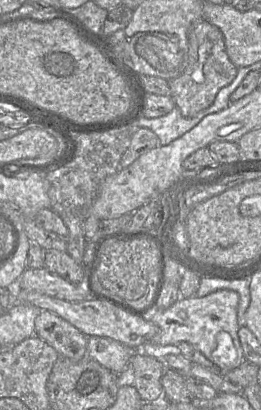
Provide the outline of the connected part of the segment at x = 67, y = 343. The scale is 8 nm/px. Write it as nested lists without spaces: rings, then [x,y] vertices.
[[[41,310],[35,319],[35,335],[52,346],[59,356],[79,361],[87,356],[87,337],[58,315]]]

